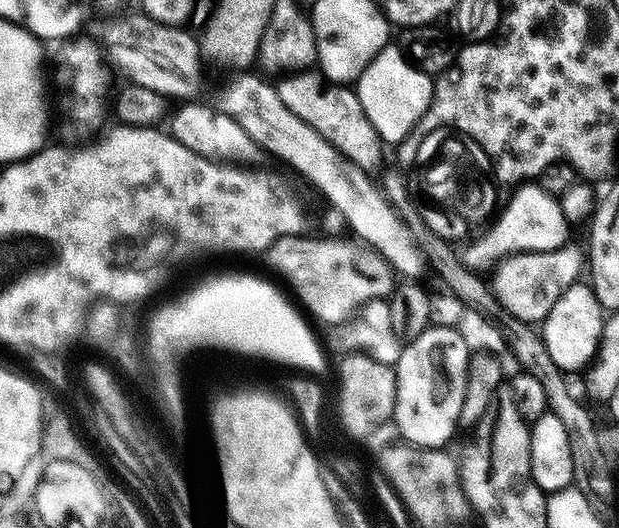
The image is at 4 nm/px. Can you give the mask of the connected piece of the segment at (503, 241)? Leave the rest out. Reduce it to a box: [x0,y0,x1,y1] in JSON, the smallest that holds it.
[461,184,569,272]

